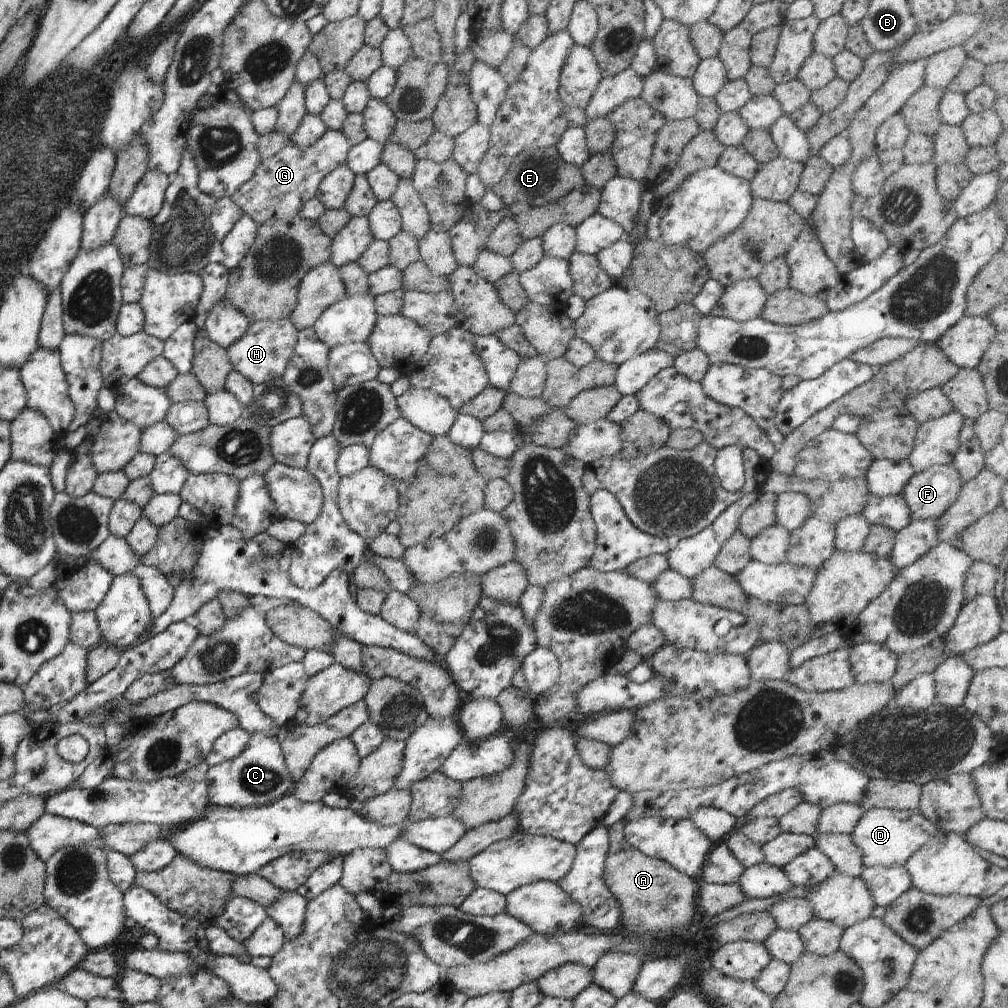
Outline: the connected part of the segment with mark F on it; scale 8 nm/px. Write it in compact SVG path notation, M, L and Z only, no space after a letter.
M952 464L915 472L900 494L911 513L911 522L940 518L958 498L962 485L960 473Z

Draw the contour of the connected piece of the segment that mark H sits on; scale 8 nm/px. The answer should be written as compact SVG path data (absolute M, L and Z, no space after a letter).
M276 319L249 323L244 336L226 350L234 369L253 385L281 378L298 340L299 330L290 319Z

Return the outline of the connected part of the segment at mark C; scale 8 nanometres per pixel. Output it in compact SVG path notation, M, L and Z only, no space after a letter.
M266 733L251 734L247 747L234 759L212 765L205 776L209 802L213 805L233 807L256 807L272 804L290 794L294 786L288 772L282 747L276 737Z

